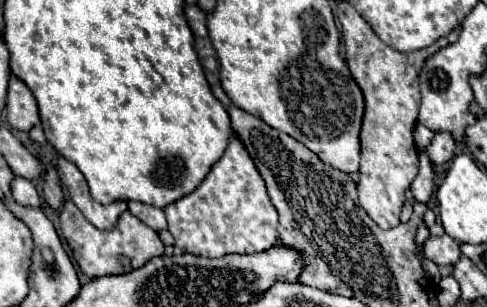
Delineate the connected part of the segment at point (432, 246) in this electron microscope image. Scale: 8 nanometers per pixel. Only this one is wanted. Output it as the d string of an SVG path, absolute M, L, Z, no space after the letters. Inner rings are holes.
M449 235L429 237L427 243L423 245L423 251L425 251L425 257L435 261L437 265L453 265L461 257L459 241Z

